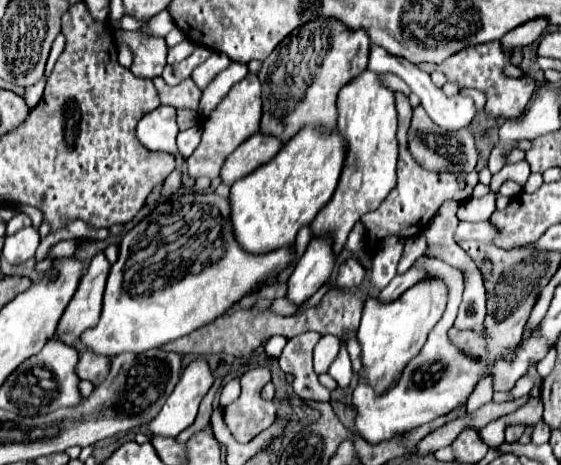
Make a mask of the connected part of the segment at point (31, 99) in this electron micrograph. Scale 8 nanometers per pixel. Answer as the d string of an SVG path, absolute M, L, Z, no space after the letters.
M43 76L37 84L27 87L25 89L24 99L29 110L33 108L33 106L35 106L41 99L45 85L46 80Z

